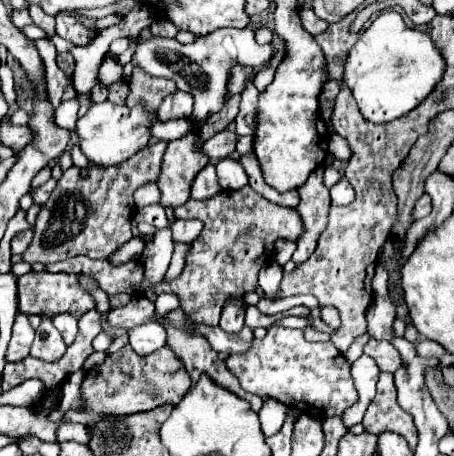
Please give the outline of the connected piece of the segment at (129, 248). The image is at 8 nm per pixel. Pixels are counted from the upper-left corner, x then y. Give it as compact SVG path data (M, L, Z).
M143 235L133 237L129 243L125 243L123 247L119 247L119 251L117 251L113 257L109 257L109 261L111 261L111 263L125 263L125 261L129 261L129 259L139 257L139 255L143 253L143 249L145 249Z

